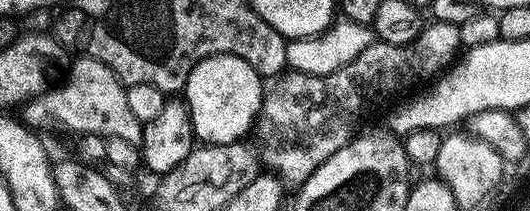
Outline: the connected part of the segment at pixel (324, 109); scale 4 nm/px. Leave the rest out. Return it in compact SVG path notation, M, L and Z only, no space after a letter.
M435 20L424 27L417 40L409 44L385 44L376 40L357 60L327 75L284 73L276 81L280 82L266 91L261 111L261 122L275 137L274 169L278 175L286 183L302 184L333 152L345 148L356 137L355 125L370 102L397 93L403 85L430 83L456 61L462 46L459 24Z

